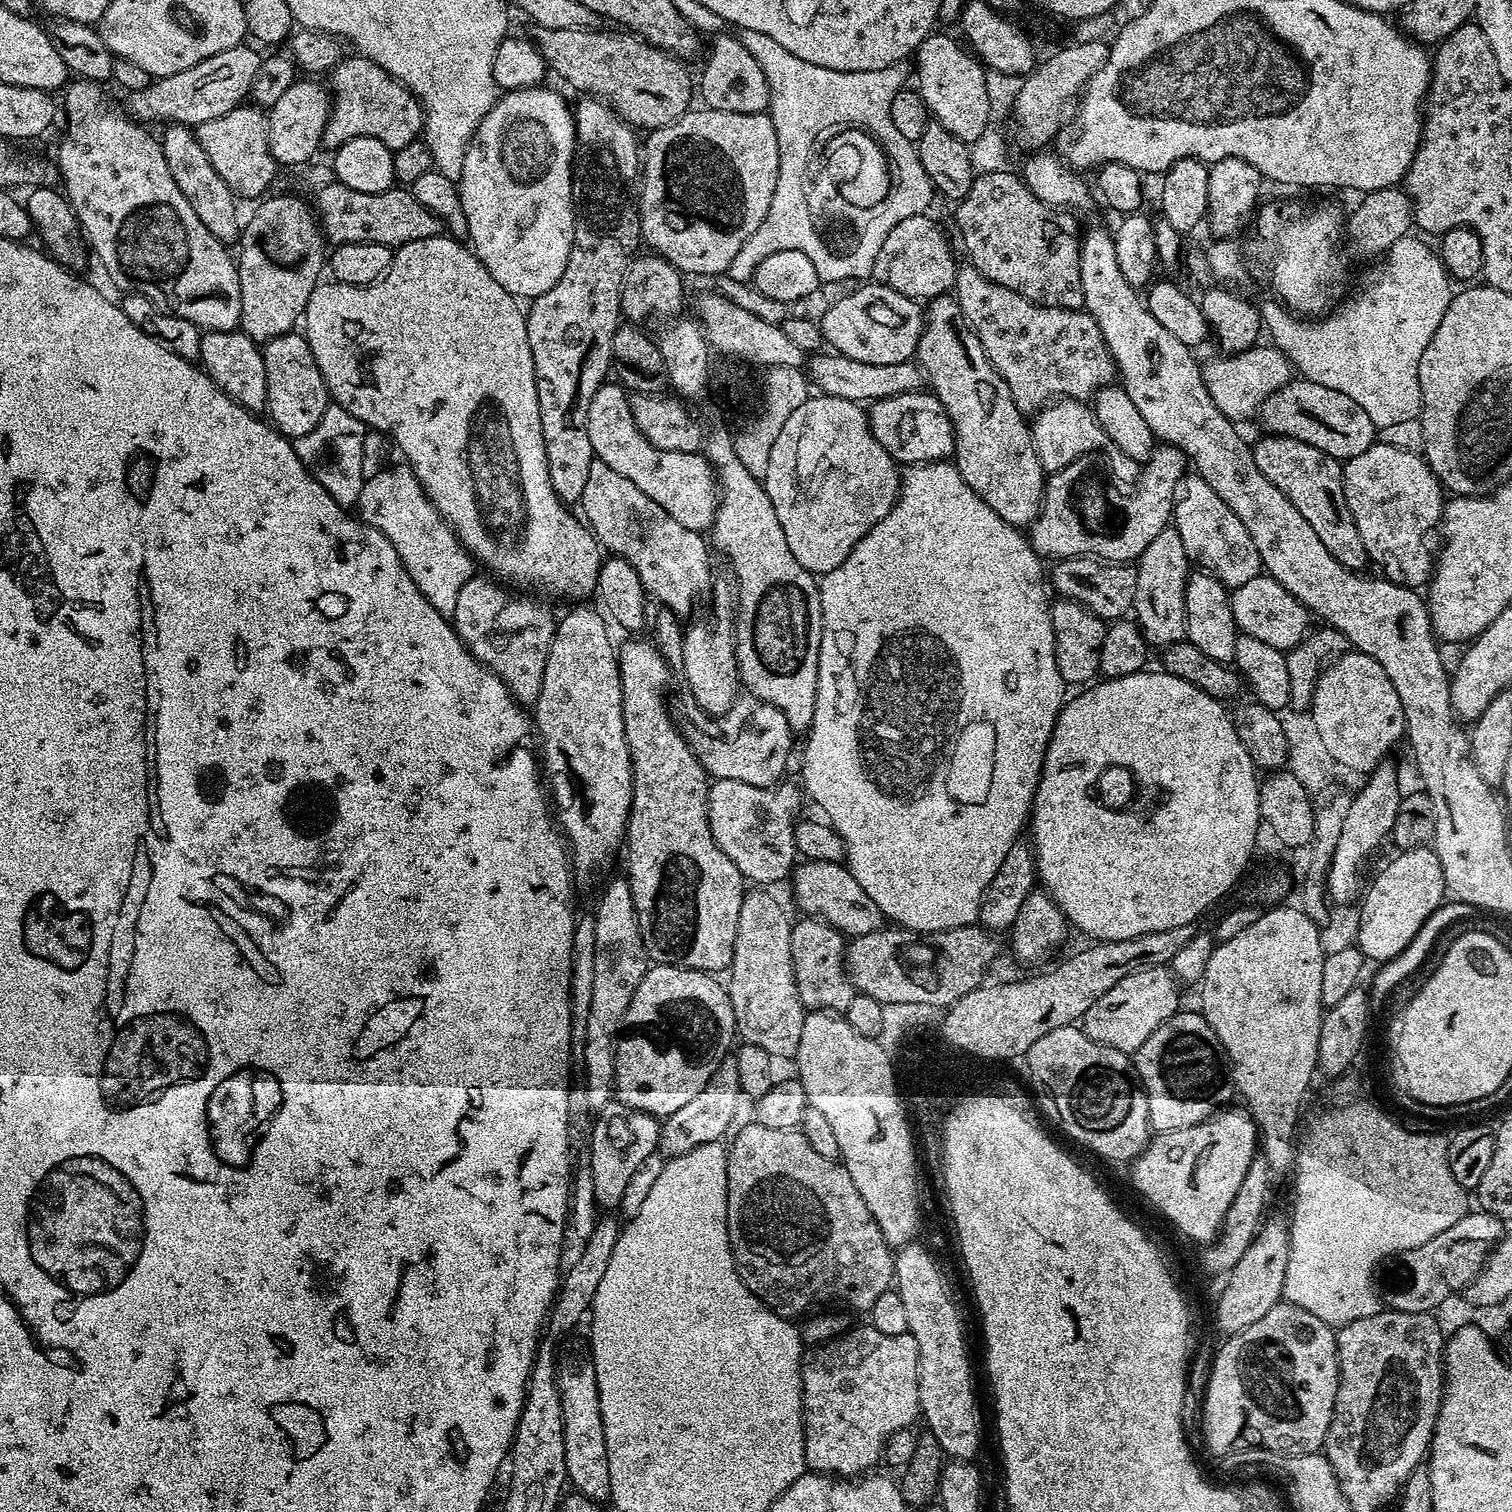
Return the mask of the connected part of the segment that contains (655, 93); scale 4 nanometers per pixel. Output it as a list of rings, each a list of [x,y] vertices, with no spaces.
[[[536,28],[534,43],[551,71],[553,68],[580,94],[587,94],[614,109],[637,130],[673,124],[689,111],[692,96],[694,100],[694,76],[684,69],[685,61],[681,57],[663,52],[624,30],[600,31],[596,28]]]

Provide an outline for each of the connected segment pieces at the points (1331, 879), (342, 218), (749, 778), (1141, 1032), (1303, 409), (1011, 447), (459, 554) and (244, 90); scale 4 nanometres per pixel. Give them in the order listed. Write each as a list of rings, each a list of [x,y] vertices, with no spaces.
[[[1391,762],[1379,764],[1367,773],[1360,793],[1352,796],[1350,806],[1346,810],[1346,818],[1342,818],[1342,832],[1338,837],[1338,844],[1334,848],[1330,862],[1327,883],[1327,898],[1333,905],[1348,904],[1352,899],[1359,897],[1360,875],[1364,872],[1364,863],[1372,856],[1372,851],[1383,840],[1387,841],[1392,834],[1394,818],[1398,818],[1398,806],[1402,789],[1400,789],[1400,776]]]
[[[331,182],[323,185],[323,187],[321,187],[317,192],[320,193],[316,196],[316,204],[314,200],[314,211],[320,221],[320,227],[325,237],[327,237],[333,245],[353,244],[354,242],[370,242],[371,244],[381,244],[382,246],[395,250],[402,247],[406,242],[418,242],[418,238],[434,238],[445,231],[445,226],[443,222],[440,221],[440,218],[432,213],[432,211],[426,206],[422,206],[422,202],[418,202],[418,198],[414,198],[411,191],[404,186],[393,186],[391,188],[387,188],[382,194],[362,194],[362,190],[350,190],[350,186],[346,186],[339,182]]]
[[[760,702],[755,706],[752,717],[737,730],[733,740],[716,738],[692,724],[683,727],[687,746],[711,779],[734,778],[734,782],[746,782],[759,788],[771,788],[781,783],[783,776],[780,775],[788,764],[794,733],[786,716],[773,704]]]
[[[1171,967],[1143,968],[1118,982],[1090,1010],[1086,1010],[1082,1021],[1084,1033],[1094,1042],[1102,1042],[1106,1046],[1114,1046],[1114,1050],[1122,1050],[1134,1054],[1162,1022],[1181,1011],[1180,1004],[1181,985],[1172,975]]]
[[[1293,378],[1270,394],[1260,407],[1258,420],[1264,423],[1265,433],[1306,442],[1341,462],[1362,454],[1378,440],[1377,426],[1349,395],[1303,378]]]
[[[945,294],[933,299],[927,307],[924,329],[914,360],[924,373],[932,395],[938,398],[938,402],[942,402],[946,414],[950,414],[956,435],[955,466],[962,474],[966,486],[970,486],[970,490],[974,490],[974,494],[978,494],[978,498],[982,498],[982,502],[986,502],[986,506],[990,506],[998,518],[1015,528],[1027,529],[1038,518],[1040,507],[1044,504],[1046,483],[1044,467],[1034,450],[1029,421],[1014,402],[1014,394],[1010,386],[1006,386],[1002,374],[998,374],[990,358],[986,358],[986,350],[982,350],[982,342],[978,342],[978,334],[974,334],[966,322],[958,301]]]
[[[385,466],[378,474],[367,477],[362,486],[361,496],[358,503],[358,516],[361,521],[370,526],[374,526],[386,536],[390,546],[398,550],[402,558],[402,566],[406,566],[406,574],[422,590],[422,594],[438,610],[438,614],[451,617],[454,606],[458,602],[458,590],[466,581],[471,580],[474,575],[474,561],[468,555],[466,549],[460,544],[460,540],[452,531],[451,524],[445,522],[438,514],[438,510],[428,500],[428,495],[424,493],[424,488],[418,482],[418,478],[412,473],[411,467],[392,468]]]
[[[242,43],[236,48],[214,54],[214,58],[198,62],[198,66],[190,66],[190,70],[178,70],[178,74],[153,79],[146,90],[127,93],[128,101],[122,104],[123,111],[137,122],[164,120],[165,125],[189,126],[210,122],[210,118],[222,118],[222,114],[230,114],[230,110],[241,107],[249,99],[252,83],[258,74],[261,53],[256,53],[255,47],[248,47],[247,43]]]

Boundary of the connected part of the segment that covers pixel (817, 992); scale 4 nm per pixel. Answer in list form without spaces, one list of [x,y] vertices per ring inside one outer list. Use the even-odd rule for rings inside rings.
[[[800,918],[797,919],[792,925],[792,933],[790,934],[790,954],[792,955],[792,961],[794,962],[794,978],[796,979],[796,985],[798,986],[798,998],[803,1002],[805,1009],[819,1010],[822,1012],[831,1012],[833,1014],[847,1013],[850,1002],[858,994],[856,989],[852,987],[852,980],[848,976],[848,969],[844,967],[844,954],[846,951],[846,937],[844,933],[840,932],[834,926],[830,926],[827,920],[819,918]]]

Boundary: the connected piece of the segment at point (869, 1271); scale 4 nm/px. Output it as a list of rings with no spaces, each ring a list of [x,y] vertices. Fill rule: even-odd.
[[[755,1122],[742,1124],[735,1129],[732,1144],[727,1145],[728,1241],[742,1282],[780,1316],[807,1317],[832,1303],[840,1310],[853,1308],[867,1313],[875,1300],[893,1287],[894,1256],[843,1163],[822,1158],[797,1129],[774,1130],[774,1126]]]

